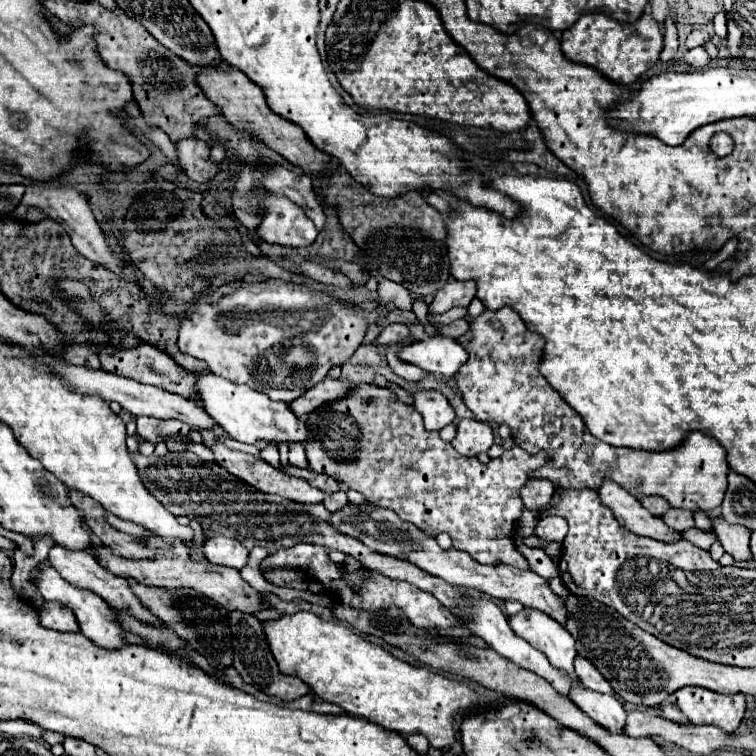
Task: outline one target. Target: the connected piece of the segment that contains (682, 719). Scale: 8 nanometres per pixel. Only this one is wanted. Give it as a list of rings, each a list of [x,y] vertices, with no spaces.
[[[659,705],[657,707],[659,709],[659,715],[661,717],[665,717],[665,719],[669,719],[669,721],[675,721],[675,723],[679,723],[679,725],[689,725],[689,721],[687,721],[687,717],[681,713],[681,709],[677,707],[677,705]]]

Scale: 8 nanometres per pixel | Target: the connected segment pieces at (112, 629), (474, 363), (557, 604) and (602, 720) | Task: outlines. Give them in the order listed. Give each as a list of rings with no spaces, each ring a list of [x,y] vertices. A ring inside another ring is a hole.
[[[41,561],[39,567],[37,567],[37,575],[35,575],[35,587],[37,591],[41,593],[41,597],[45,601],[57,601],[65,607],[69,607],[77,621],[79,621],[79,627],[81,627],[81,633],[89,639],[93,639],[95,643],[101,643],[105,649],[113,649],[113,647],[121,647],[125,645],[127,641],[121,637],[123,629],[119,625],[113,625],[113,617],[109,617],[109,605],[99,597],[95,595],[93,591],[89,589],[81,589],[81,587],[75,587],[71,583],[67,583],[55,567],[51,567],[47,561]]]
[[[503,307],[499,311],[489,311],[485,309],[477,319],[471,321],[469,333],[461,335],[457,339],[461,345],[465,345],[469,353],[469,361],[457,371],[457,381],[459,389],[463,393],[465,405],[475,413],[477,419],[503,425],[507,423],[511,427],[513,439],[517,445],[521,445],[527,453],[537,453],[545,449],[553,457],[553,465],[547,465],[545,469],[539,469],[533,473],[533,477],[549,479],[557,487],[563,489],[599,489],[601,481],[605,477],[613,479],[619,483],[623,489],[627,489],[631,495],[637,499],[643,499],[647,495],[659,495],[669,501],[671,507],[679,509],[689,509],[689,511],[711,511],[721,505],[723,495],[727,491],[727,473],[729,473],[729,463],[727,463],[727,453],[719,445],[717,439],[691,431],[675,449],[669,451],[643,451],[643,449],[629,449],[629,447],[613,447],[589,433],[585,427],[581,415],[557,393],[549,381],[539,373],[537,361],[543,355],[545,341],[537,333],[529,331],[525,323],[513,313],[513,309]]]
[[[345,505],[343,509],[331,513],[329,517],[329,525],[333,525],[335,529],[339,529],[343,535],[349,535],[357,541],[361,541],[363,545],[367,545],[369,549],[383,553],[383,555],[391,555],[397,559],[405,559],[413,565],[417,565],[419,569],[423,569],[429,575],[441,577],[443,581],[451,583],[451,585],[459,585],[459,587],[467,587],[497,599],[511,599],[511,601],[519,601],[529,609],[539,609],[547,615],[551,615],[555,621],[559,621],[561,625],[565,625],[565,605],[563,599],[559,595],[555,595],[549,587],[549,581],[539,577],[533,571],[523,571],[523,569],[513,569],[507,565],[499,565],[499,567],[491,567],[491,565],[481,565],[477,561],[473,561],[467,553],[461,553],[459,549],[441,549],[437,545],[437,541],[433,537],[425,537],[415,525],[409,525],[405,521],[401,521],[393,511],[381,509],[381,521],[373,521],[369,517],[371,513],[371,505]]]
[[[577,681],[577,687],[569,691],[569,699],[599,725],[611,729],[613,733],[621,733],[621,725],[625,725],[625,709],[613,695],[591,691],[581,681]]]

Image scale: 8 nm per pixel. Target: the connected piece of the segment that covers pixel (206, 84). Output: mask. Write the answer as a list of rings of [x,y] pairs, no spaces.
[[[227,63],[213,65],[209,69],[207,67],[197,67],[197,69],[199,69],[199,73],[195,77],[195,83],[201,87],[205,97],[209,97],[209,101],[213,101],[221,109],[223,117],[233,127],[253,133],[257,139],[261,139],[265,145],[275,149],[287,161],[291,161],[293,165],[301,165],[305,169],[305,173],[317,175],[317,173],[321,173],[321,169],[327,169],[327,163],[331,161],[331,157],[327,153],[319,151],[315,145],[311,145],[311,141],[299,129],[299,125],[285,121],[281,115],[273,113],[265,101],[263,91],[253,81],[249,81],[249,77],[245,73],[237,71],[235,67],[231,67]]]

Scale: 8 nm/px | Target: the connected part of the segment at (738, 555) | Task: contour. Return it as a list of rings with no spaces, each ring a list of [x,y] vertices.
[[[713,517],[711,523],[713,523],[713,533],[717,535],[719,543],[723,545],[723,549],[727,553],[733,555],[735,561],[751,559],[751,551],[749,551],[749,535],[751,535],[751,531],[747,527],[731,525],[723,517]]]

